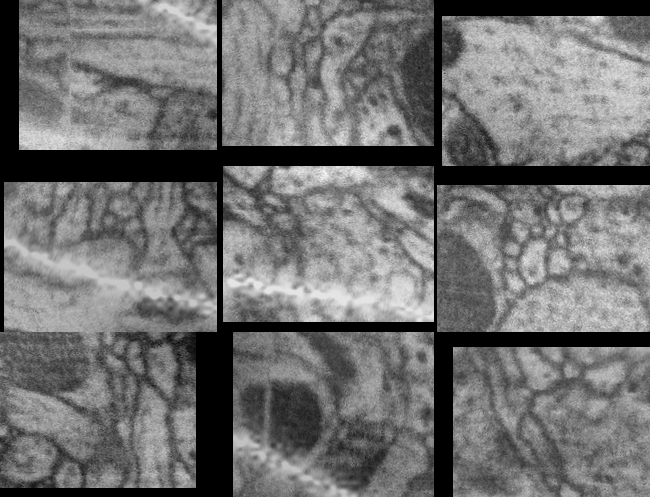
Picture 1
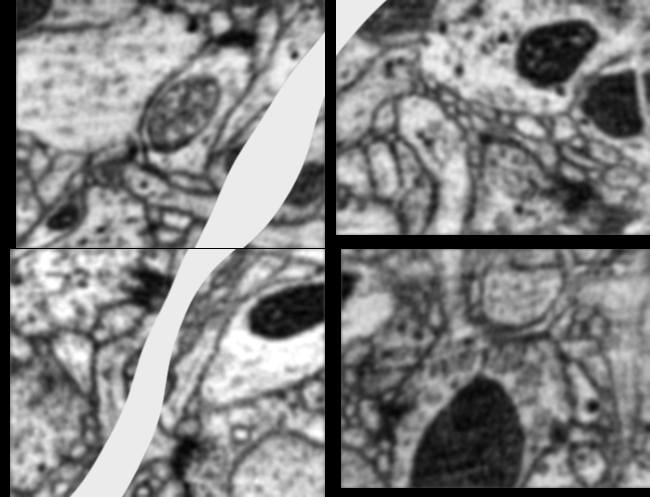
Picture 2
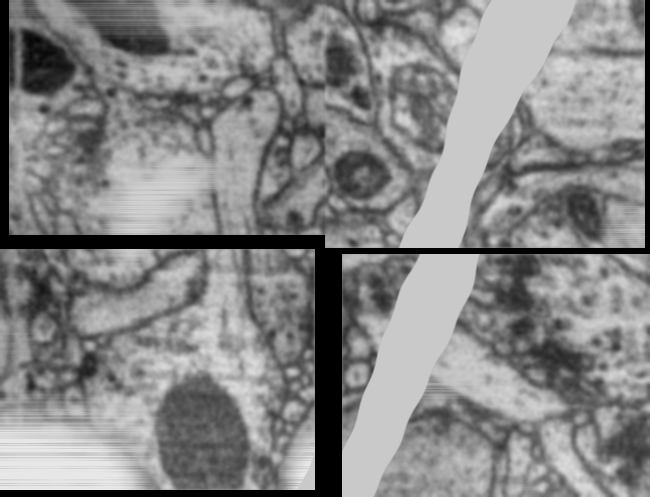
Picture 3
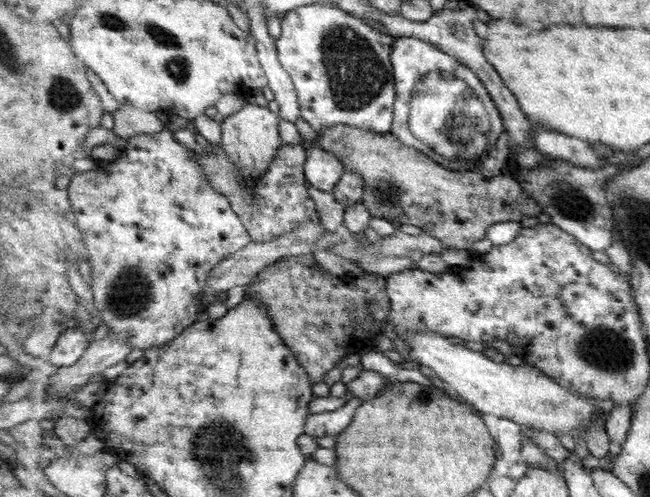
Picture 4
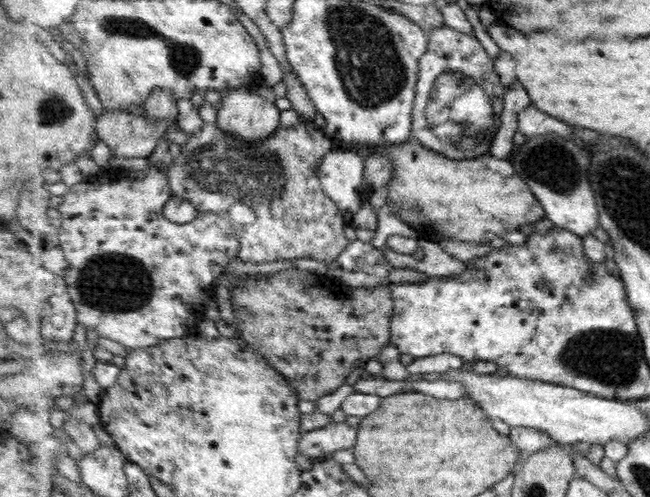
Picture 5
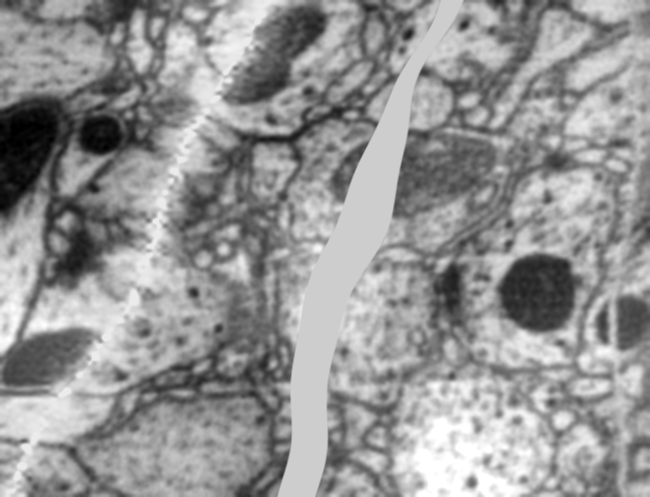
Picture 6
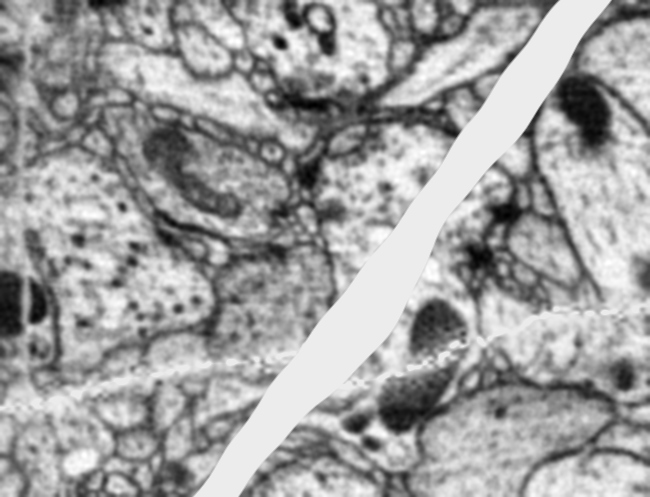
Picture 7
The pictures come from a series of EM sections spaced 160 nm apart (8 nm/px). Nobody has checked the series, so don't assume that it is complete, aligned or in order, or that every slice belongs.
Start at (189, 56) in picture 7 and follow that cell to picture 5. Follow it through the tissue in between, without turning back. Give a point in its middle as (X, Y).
(246, 116)

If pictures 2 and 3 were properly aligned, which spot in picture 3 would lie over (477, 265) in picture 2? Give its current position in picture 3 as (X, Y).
(195, 258)

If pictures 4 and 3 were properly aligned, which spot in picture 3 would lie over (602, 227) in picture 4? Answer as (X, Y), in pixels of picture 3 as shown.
(595, 223)

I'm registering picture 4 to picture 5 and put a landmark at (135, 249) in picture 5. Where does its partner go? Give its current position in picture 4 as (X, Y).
(147, 243)

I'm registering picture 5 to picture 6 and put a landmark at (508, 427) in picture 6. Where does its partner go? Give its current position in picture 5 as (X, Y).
(156, 411)

